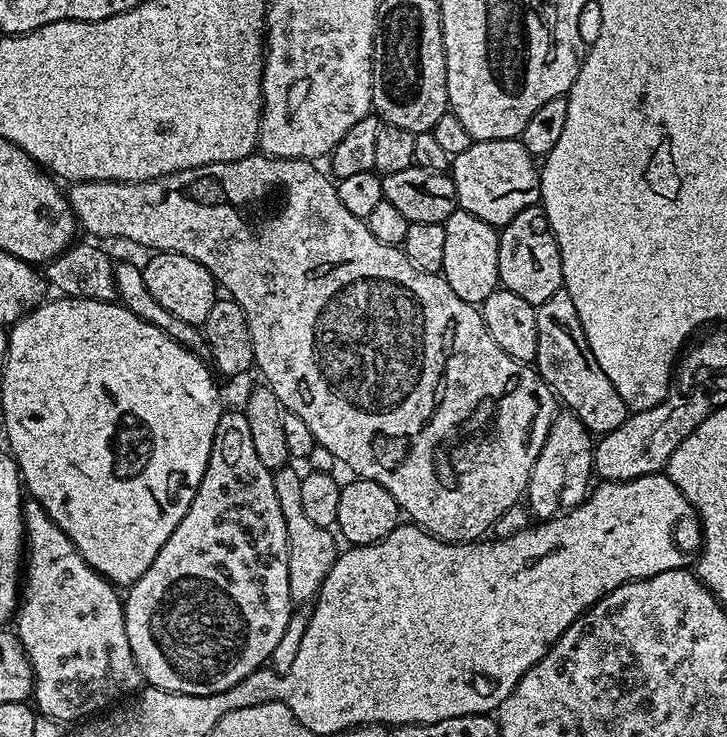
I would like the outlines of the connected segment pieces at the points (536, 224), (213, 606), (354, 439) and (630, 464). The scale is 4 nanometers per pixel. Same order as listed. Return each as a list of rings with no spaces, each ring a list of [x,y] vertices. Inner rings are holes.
[[[533,206],[522,210],[499,229],[499,234],[498,274],[503,287],[518,294],[518,298],[526,298],[526,302],[537,306],[546,302],[550,294],[561,291],[564,282],[562,258],[543,207]]]
[[[225,411],[216,427],[216,441],[212,443],[212,453],[204,471],[202,482],[190,502],[188,512],[182,522],[170,534],[170,538],[158,550],[150,570],[142,574],[136,583],[127,589],[124,600],[124,621],[126,622],[126,638],[130,642],[132,656],[140,668],[140,675],[153,688],[161,688],[167,692],[205,696],[226,691],[230,686],[242,682],[246,674],[256,668],[265,667],[272,660],[274,646],[286,634],[290,618],[294,615],[294,601],[290,594],[290,578],[288,577],[288,535],[286,534],[286,518],[282,518],[282,506],[278,506],[278,498],[274,490],[274,476],[269,468],[262,466],[262,458],[254,450],[254,442],[250,438],[250,422],[246,422],[243,411]]]
[[[253,154],[234,162],[207,164],[172,172],[156,180],[139,180],[137,184],[118,180],[81,180],[69,188],[72,189],[66,192],[68,205],[72,207],[77,225],[83,231],[85,228],[90,235],[101,236],[104,240],[133,240],[156,252],[186,254],[206,266],[217,285],[223,291],[225,288],[228,291],[225,293],[230,294],[238,306],[242,306],[252,339],[255,367],[258,372],[260,368],[261,374],[268,379],[265,380],[267,387],[280,399],[281,405],[302,418],[306,426],[310,426],[313,441],[330,450],[337,462],[343,466],[345,464],[359,479],[373,480],[386,489],[413,523],[448,543],[471,543],[481,539],[506,511],[521,503],[528,491],[530,470],[534,470],[534,462],[546,442],[552,417],[557,411],[557,397],[535,367],[519,364],[510,358],[510,354],[506,354],[506,350],[502,350],[502,346],[498,346],[498,342],[494,342],[494,338],[490,338],[481,309],[477,305],[462,302],[462,298],[450,290],[443,275],[418,270],[404,257],[397,245],[378,242],[378,238],[370,234],[367,223],[342,206],[342,198],[338,198],[336,193],[336,184],[317,169],[313,161]],[[428,476],[438,482],[434,496],[436,502],[438,496],[444,498],[444,506],[434,502],[434,506],[442,508],[442,516],[440,508],[412,508],[412,484],[420,484],[420,480],[428,480]]]
[[[686,394],[670,396],[658,406],[632,412],[618,430],[605,432],[595,441],[595,475],[601,481],[611,482],[663,473],[668,467],[670,454],[674,454],[680,443],[703,421],[700,412],[704,412],[704,400],[700,400],[700,404],[692,404]]]

